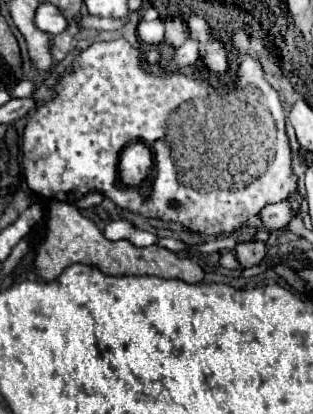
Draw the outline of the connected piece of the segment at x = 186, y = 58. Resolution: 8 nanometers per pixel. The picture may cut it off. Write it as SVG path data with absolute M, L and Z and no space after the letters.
M189 36L189 38L183 42L183 46L177 48L177 52L175 52L175 62L177 62L179 66L189 66L189 64L193 64L197 58L199 58L199 40L195 40L195 38Z

